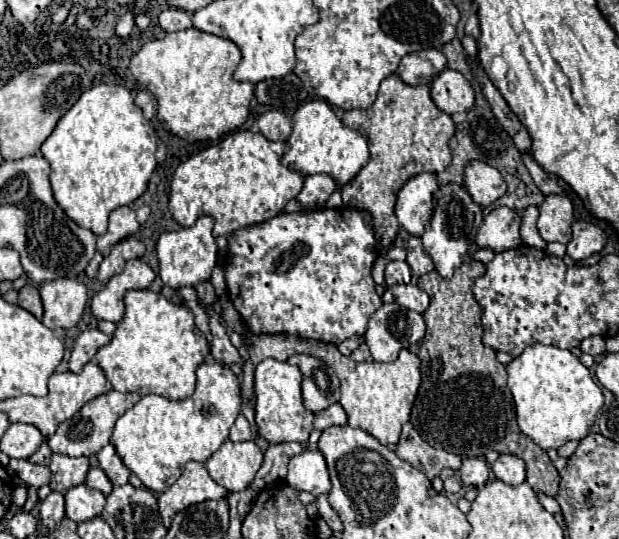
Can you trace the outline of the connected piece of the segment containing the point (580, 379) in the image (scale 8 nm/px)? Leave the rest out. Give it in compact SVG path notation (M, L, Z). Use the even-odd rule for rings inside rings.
M535 343L507 365L519 429L541 449L559 449L567 441L589 435L603 407L603 393L589 369L567 349Z

